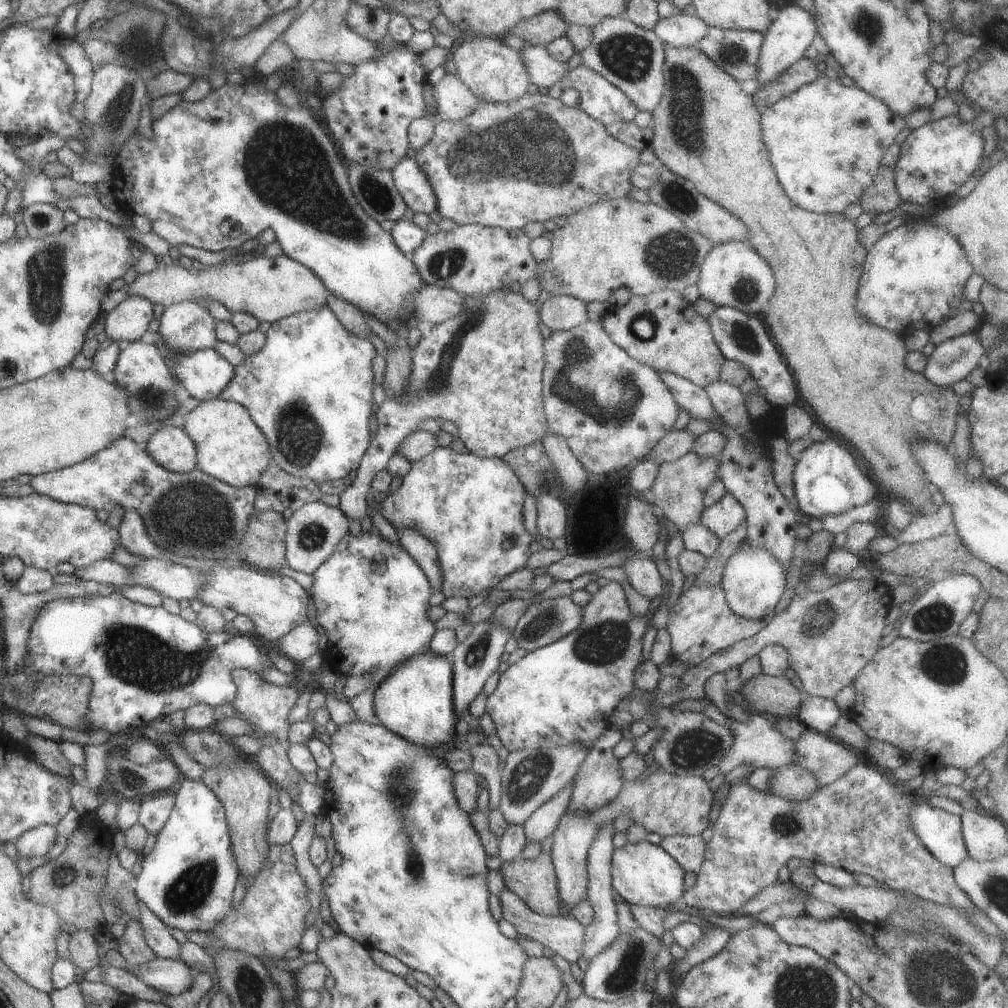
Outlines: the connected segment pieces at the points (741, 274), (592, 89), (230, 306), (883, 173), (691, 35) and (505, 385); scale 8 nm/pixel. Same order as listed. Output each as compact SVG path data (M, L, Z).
M725 241L713 248L701 261L695 283L701 298L716 307L731 307L750 316L761 316L762 309L774 291L771 267L747 242Z
M578 65L572 70L569 70L557 82L549 86L547 95L554 99L559 99L564 88L577 90L578 98L575 106L602 125L619 121L633 121L633 117L639 111L615 85L609 84L607 79L585 68L583 65Z
M263 254L246 262L195 265L183 262L180 266L165 265L163 268L140 274L128 284L126 294L145 298L152 304L169 306L179 301L197 301L211 298L229 312L253 315L258 322L274 323L282 318L326 306L328 290L306 267L285 255L265 258Z
M880 165L871 184L861 194L857 204L871 216L895 211L901 203L894 187L894 172L891 167Z
M677 14L657 19L653 31L663 45L690 47L705 36L709 25L695 15Z
M509 288L501 289L495 293L489 293L488 295L475 295L472 297L465 297L462 311L453 318L447 319L446 321L432 325L429 334L425 338L420 338L420 341L414 346L411 350L412 358L410 358L410 373L407 384L404 388L404 393L400 397L393 397L390 399L384 399L383 402L377 407L374 415L376 416L377 421L377 430L375 430L375 436L370 438L367 448L357 465L357 468L354 470L355 478L347 485L344 490L338 494L339 504L338 507L341 509L341 512L347 518L357 519L358 522L362 519L362 516L365 515L365 494L370 488L370 482L374 474L377 474L377 471L385 469L387 461L391 458L391 455L396 452L397 445L405 438L405 435L408 435L411 431L415 431L421 420L427 418L432 418L435 420L449 420L456 426L456 436L459 437L459 440L463 442L465 448L474 455L480 457L497 457L501 458L505 453L508 453L509 450L516 449L517 447L524 447L532 442L539 441L540 438L546 433L546 420L544 415L544 410L542 409L542 386L541 386L541 377L542 377L542 368L544 365L543 358L543 349L542 342L543 339L539 334L539 321L537 309L531 302L525 300L523 295L519 293L513 293Z

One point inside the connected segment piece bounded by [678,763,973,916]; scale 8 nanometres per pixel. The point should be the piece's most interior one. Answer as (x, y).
(857, 822)

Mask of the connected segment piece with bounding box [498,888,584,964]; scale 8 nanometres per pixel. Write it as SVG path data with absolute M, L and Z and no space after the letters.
M503 888L499 894L500 907L503 920L507 920L516 930L517 935L522 935L537 942L540 942L551 952L561 956L569 964L576 962L580 956L582 944L584 941L584 927L571 917L557 917L553 915L543 915L529 910L522 900L519 900L515 894Z

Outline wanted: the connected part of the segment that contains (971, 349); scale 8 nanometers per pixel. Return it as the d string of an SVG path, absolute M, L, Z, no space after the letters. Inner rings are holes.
M969 331L935 345L926 358L921 374L931 384L950 388L953 383L971 374L984 353L982 344Z

